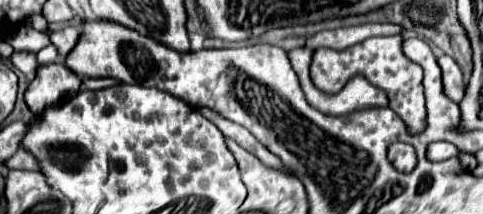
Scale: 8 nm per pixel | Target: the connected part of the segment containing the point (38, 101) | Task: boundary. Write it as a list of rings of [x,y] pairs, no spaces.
[[[54,62],[54,64],[38,66],[36,78],[28,84],[24,98],[32,114],[40,114],[50,104],[66,96],[78,94],[78,90],[80,90],[80,78],[64,64]]]

